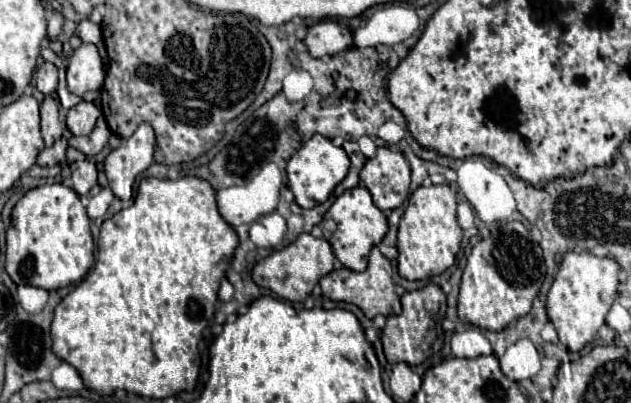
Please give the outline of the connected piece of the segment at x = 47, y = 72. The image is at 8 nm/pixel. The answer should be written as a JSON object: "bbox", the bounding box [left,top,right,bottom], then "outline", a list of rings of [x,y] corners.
{"bbox":[35,62,57,94],"outline":[[[43,62],[35,74],[35,86],[43,94],[53,94],[57,90],[57,66],[51,62]]]}

